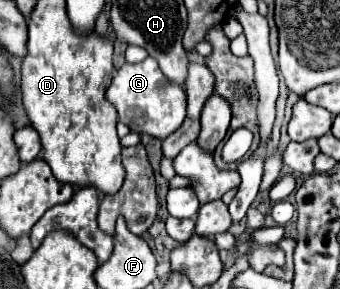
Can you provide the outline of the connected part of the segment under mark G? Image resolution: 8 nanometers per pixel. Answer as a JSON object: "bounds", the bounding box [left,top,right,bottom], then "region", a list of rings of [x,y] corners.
{"bounds":[106,57,186,139],"region":[[[146,57],[140,63],[124,63],[116,71],[116,77],[106,91],[106,99],[116,107],[118,119],[124,125],[128,125],[136,133],[148,133],[156,139],[166,139],[186,119],[184,89],[168,81],[152,57]]]}

